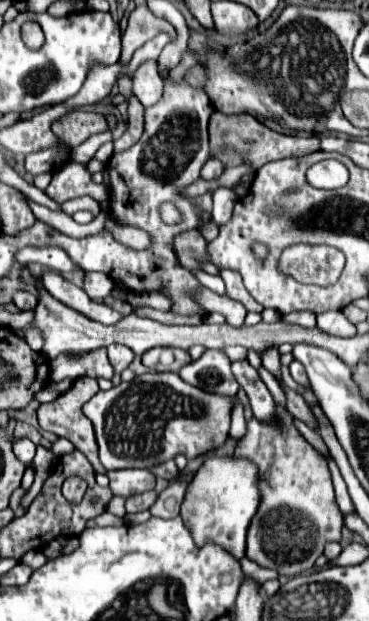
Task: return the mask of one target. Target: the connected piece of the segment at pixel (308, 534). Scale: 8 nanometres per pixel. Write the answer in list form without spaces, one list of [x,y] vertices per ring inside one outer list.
[[[276,404],[276,426],[264,424],[252,416],[252,420],[246,426],[246,434],[236,444],[236,454],[250,458],[262,474],[262,506],[258,508],[258,514],[254,516],[254,522],[250,524],[250,530],[248,530],[246,556],[258,566],[278,570],[282,576],[296,576],[306,570],[312,570],[314,560],[322,556],[324,544],[340,542],[340,530],[344,526],[342,512],[336,504],[332,476],[326,460],[296,430],[292,414],[278,404]]]

